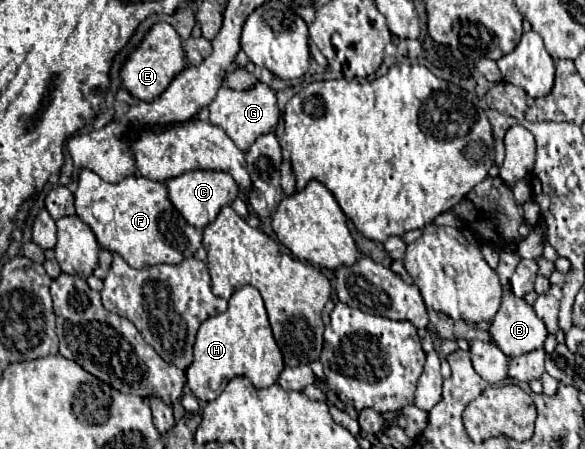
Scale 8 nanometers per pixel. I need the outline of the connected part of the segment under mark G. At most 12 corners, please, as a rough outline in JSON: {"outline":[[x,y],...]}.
{"outline":[[221,87],[209,121],[241,151],[279,121],[275,91]]}

